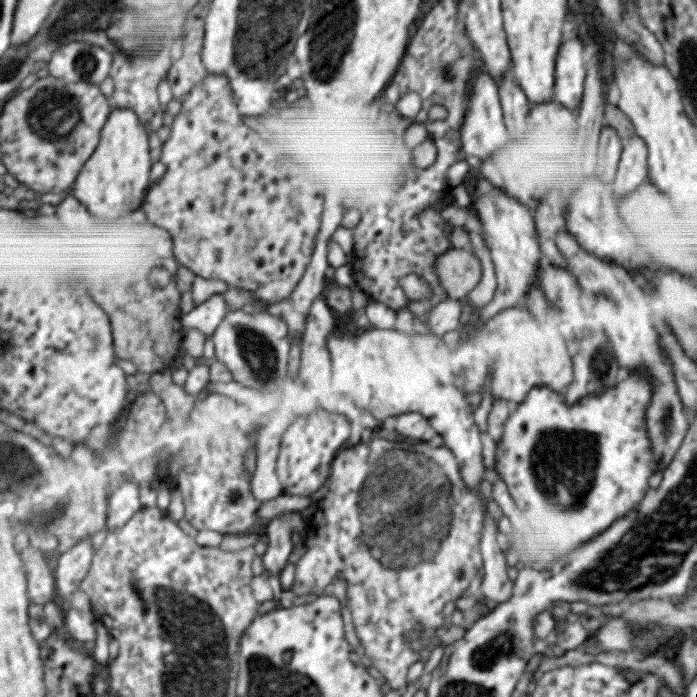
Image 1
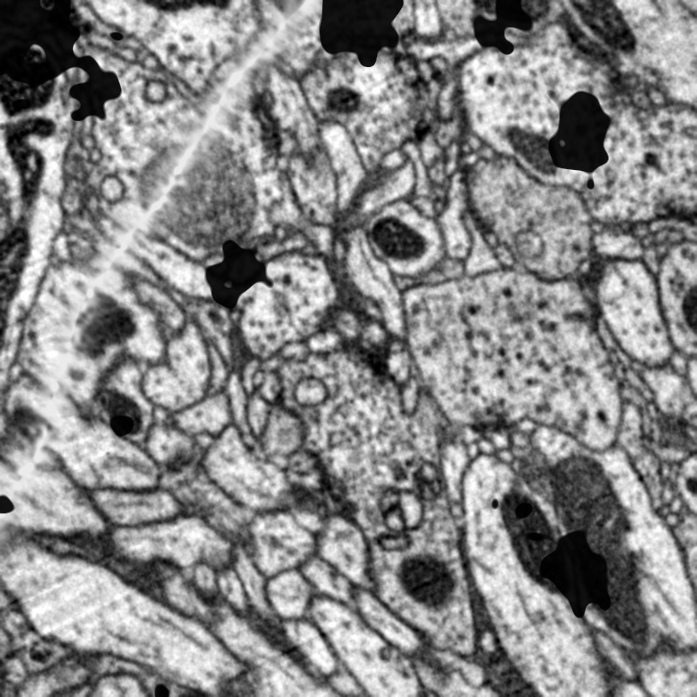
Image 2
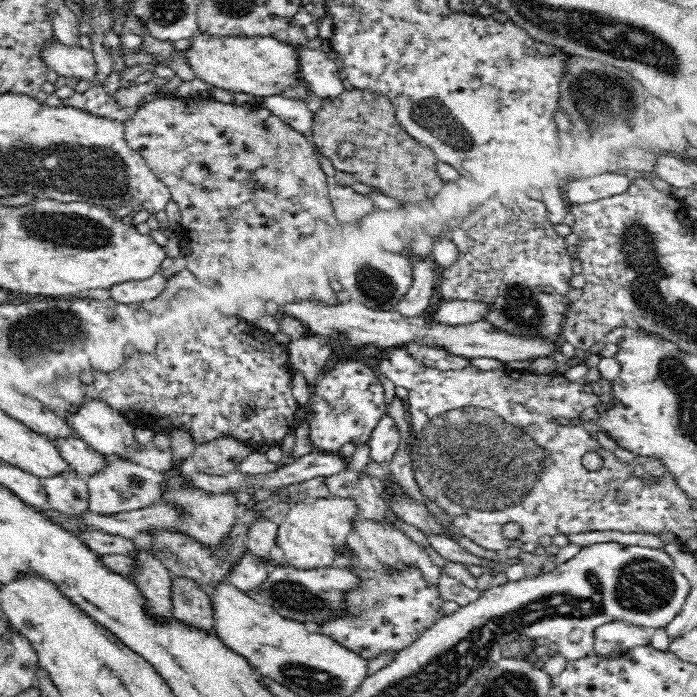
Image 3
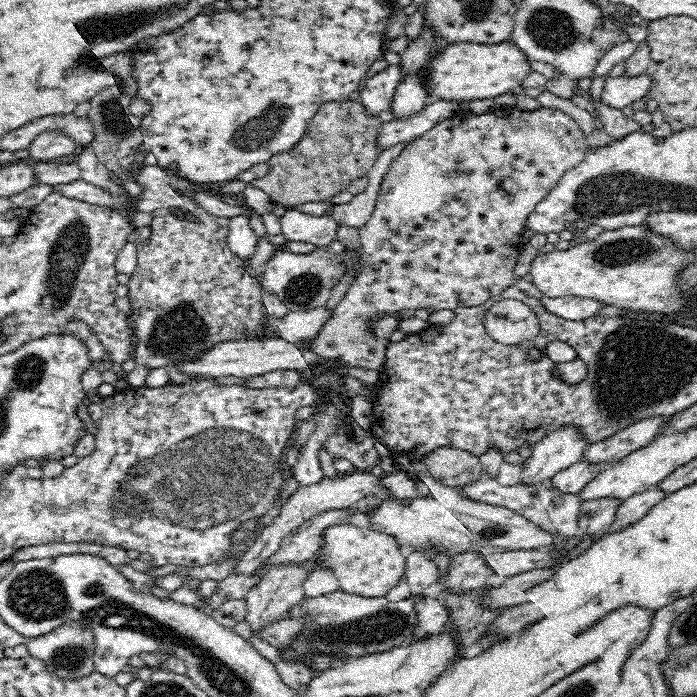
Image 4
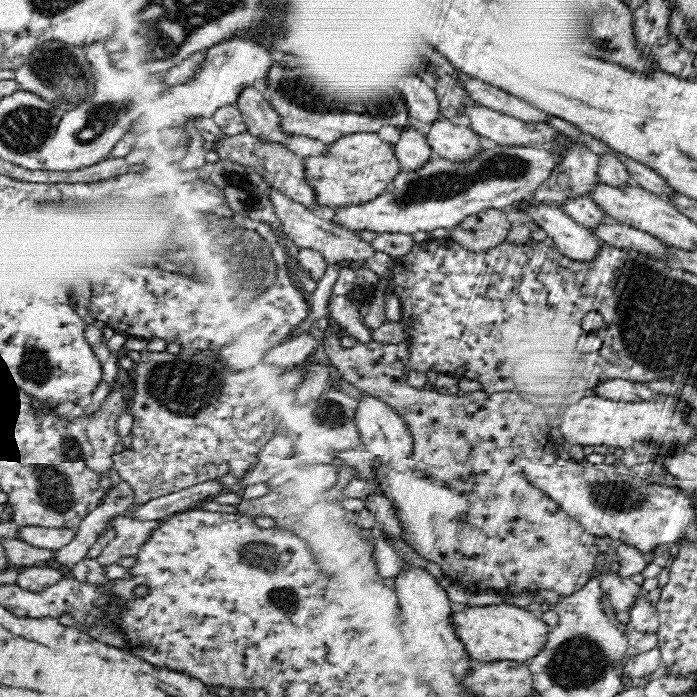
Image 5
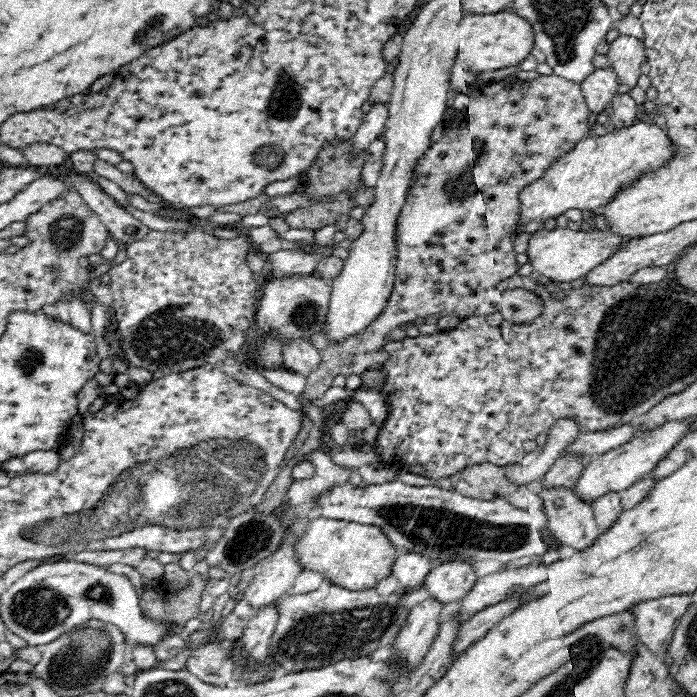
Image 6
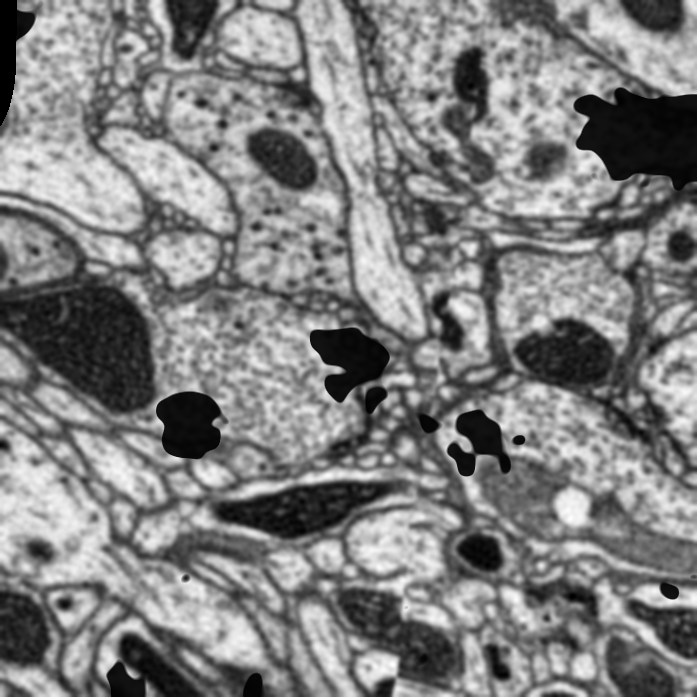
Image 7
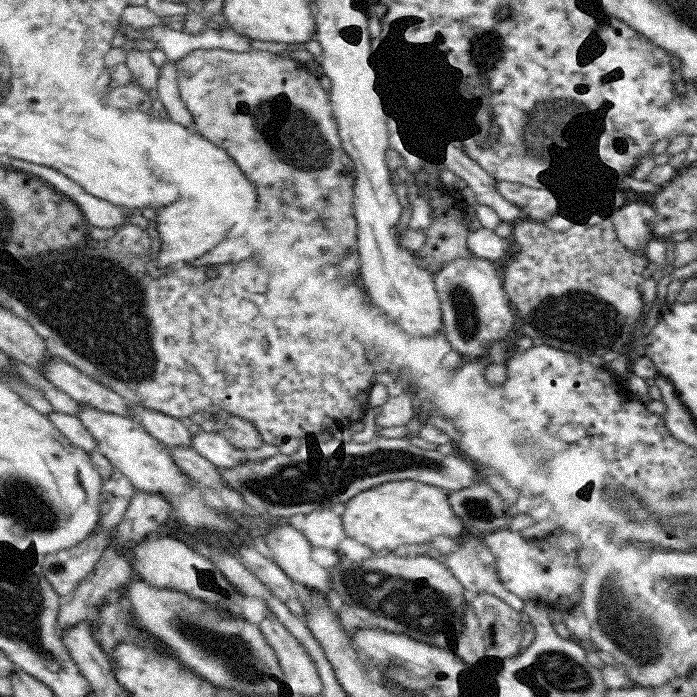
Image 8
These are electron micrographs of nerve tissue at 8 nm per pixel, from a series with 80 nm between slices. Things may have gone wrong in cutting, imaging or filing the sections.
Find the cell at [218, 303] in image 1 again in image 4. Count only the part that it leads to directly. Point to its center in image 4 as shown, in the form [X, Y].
[297, 228]

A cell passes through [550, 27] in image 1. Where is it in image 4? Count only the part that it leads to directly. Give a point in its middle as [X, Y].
[637, 473]

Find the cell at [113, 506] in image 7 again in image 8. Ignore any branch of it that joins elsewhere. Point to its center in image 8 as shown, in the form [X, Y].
[64, 570]

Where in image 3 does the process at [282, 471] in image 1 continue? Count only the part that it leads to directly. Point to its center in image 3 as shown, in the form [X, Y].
[438, 359]

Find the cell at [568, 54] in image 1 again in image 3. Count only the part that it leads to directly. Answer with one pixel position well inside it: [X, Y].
[29, 488]

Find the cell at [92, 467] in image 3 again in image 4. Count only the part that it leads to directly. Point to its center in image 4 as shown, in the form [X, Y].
[570, 480]

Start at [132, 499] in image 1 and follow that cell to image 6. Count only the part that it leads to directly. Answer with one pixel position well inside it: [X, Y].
[34, 196]

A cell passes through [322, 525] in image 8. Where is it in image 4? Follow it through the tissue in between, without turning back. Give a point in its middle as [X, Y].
[419, 572]

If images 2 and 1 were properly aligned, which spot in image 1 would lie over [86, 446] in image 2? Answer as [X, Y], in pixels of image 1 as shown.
[652, 373]

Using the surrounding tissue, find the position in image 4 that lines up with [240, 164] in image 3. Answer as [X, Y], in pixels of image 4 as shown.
[461, 175]

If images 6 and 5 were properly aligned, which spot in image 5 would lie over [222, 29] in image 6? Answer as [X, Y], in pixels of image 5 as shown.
[234, 682]

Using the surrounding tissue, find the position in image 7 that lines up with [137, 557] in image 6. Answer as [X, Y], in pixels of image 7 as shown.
[593, 572]

